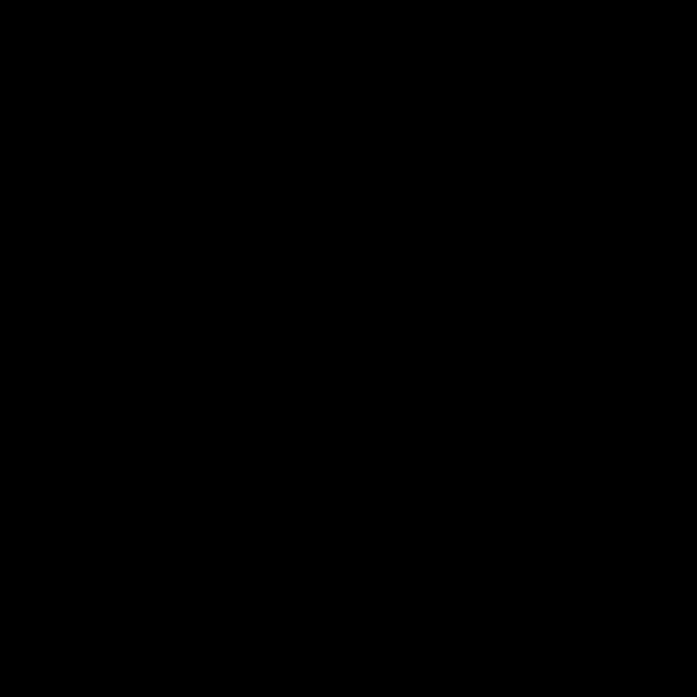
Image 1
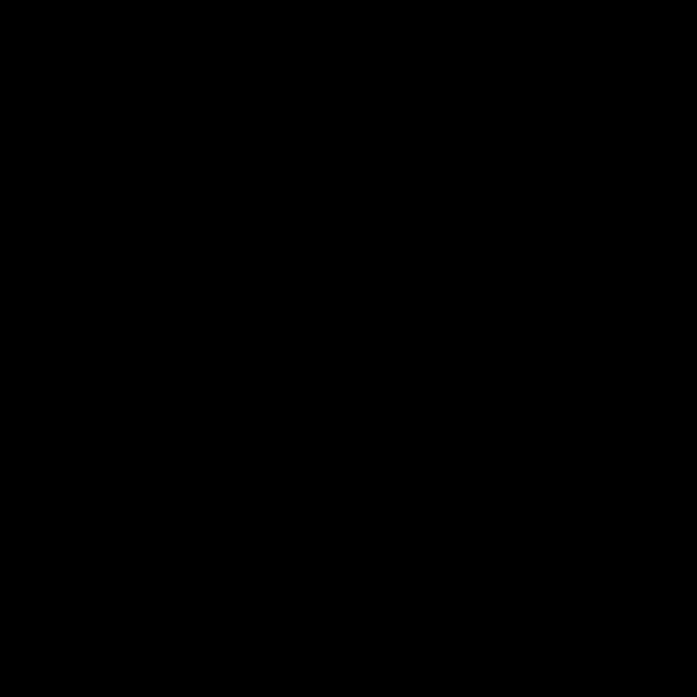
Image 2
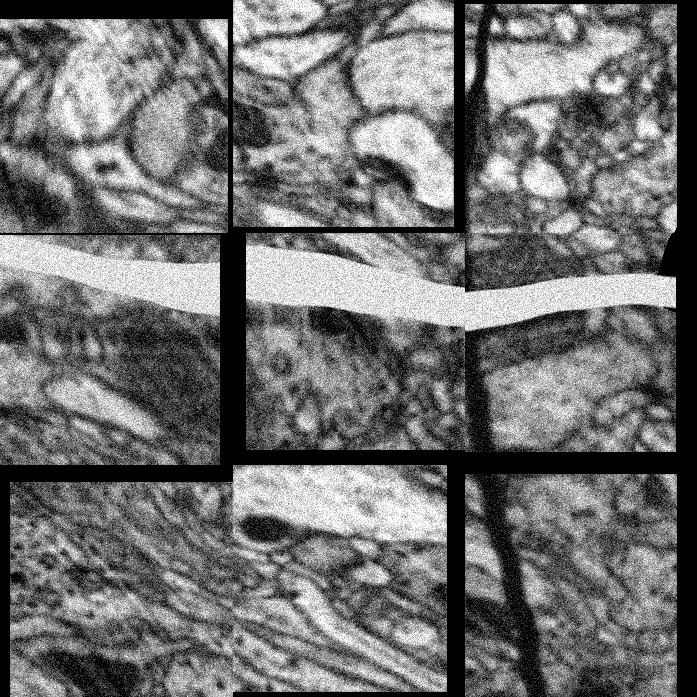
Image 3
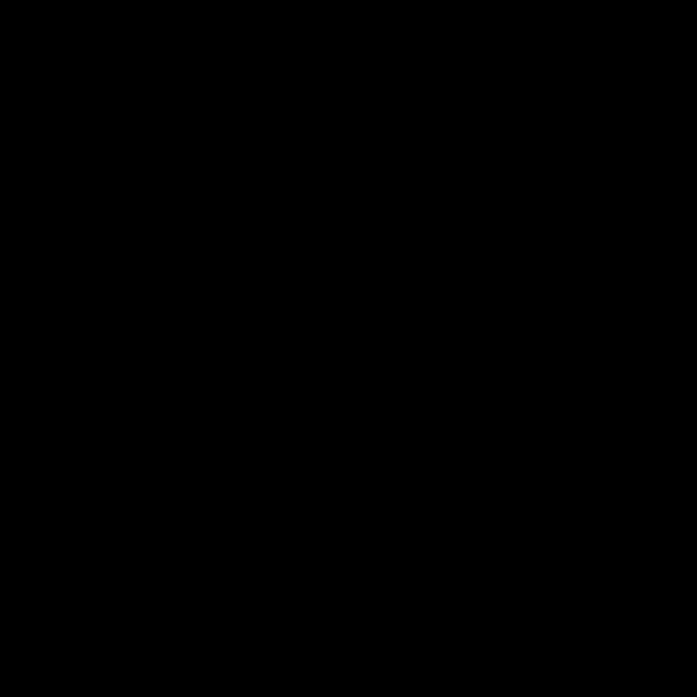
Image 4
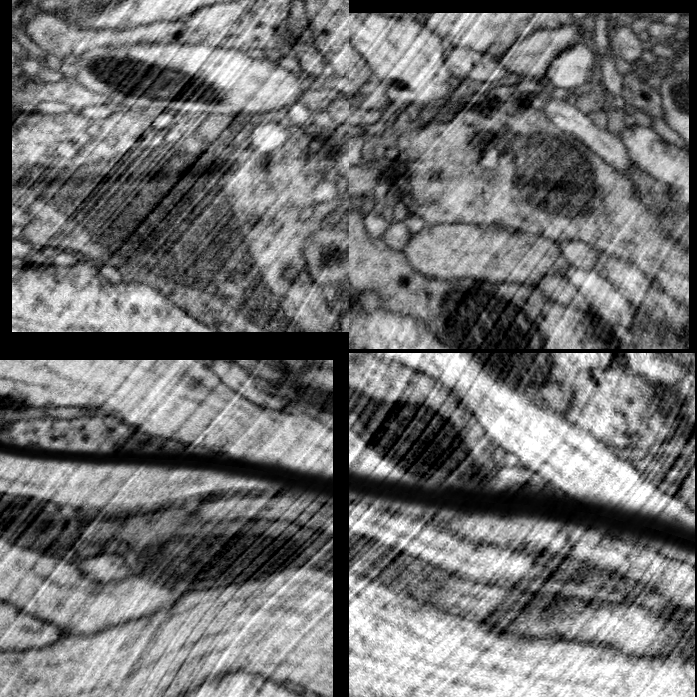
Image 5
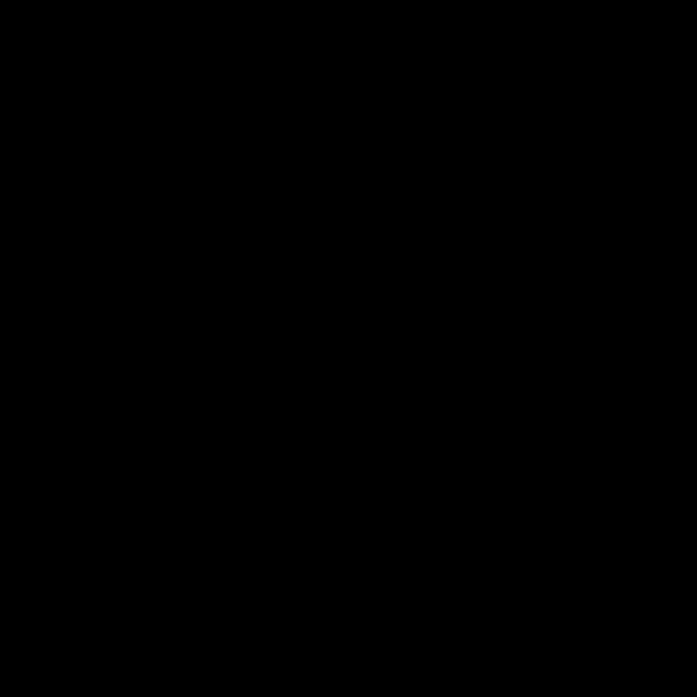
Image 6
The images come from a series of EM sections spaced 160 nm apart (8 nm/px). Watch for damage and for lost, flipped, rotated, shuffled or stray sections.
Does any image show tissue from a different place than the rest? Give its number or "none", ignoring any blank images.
none

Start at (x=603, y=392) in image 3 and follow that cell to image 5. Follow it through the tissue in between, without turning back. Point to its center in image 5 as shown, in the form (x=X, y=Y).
(x=454, y=250)

